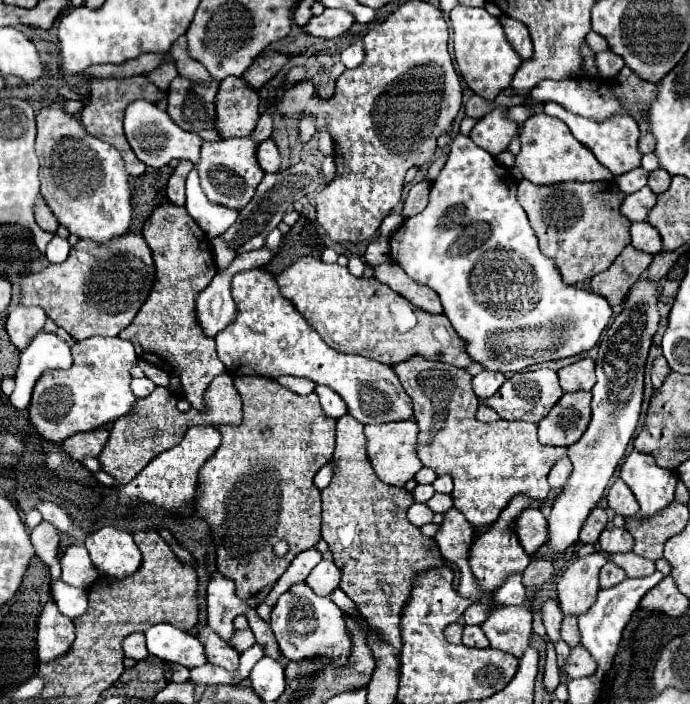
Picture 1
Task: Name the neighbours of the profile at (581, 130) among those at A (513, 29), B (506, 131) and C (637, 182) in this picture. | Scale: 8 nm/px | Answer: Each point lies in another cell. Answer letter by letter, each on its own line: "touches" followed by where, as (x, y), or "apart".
A: apart
B: apart
C: touches (626, 171)

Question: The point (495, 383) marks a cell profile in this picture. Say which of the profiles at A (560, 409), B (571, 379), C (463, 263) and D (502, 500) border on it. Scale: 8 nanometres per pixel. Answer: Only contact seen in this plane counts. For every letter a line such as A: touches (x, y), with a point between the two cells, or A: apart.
A: apart
B: apart
C: touches (493, 369)
D: touches (473, 389)

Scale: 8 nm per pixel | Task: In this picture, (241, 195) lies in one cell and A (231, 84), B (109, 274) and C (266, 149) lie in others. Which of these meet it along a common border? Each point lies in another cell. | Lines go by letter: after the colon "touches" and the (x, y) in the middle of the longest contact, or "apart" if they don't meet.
A: touches (244, 135)
B: apart
C: touches (258, 162)

